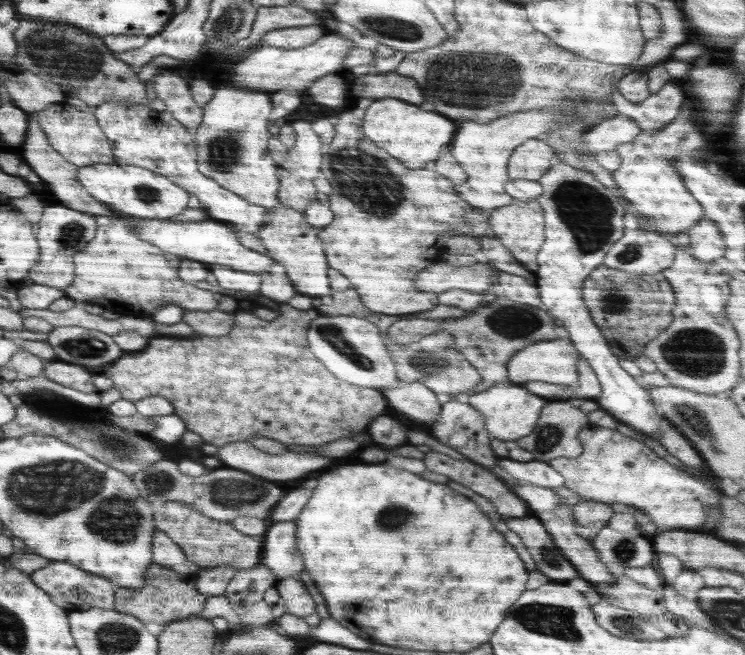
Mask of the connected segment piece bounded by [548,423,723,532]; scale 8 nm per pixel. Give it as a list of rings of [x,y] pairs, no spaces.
[[[592,423],[584,427],[578,437],[583,449],[577,457],[560,457],[548,463],[564,476],[566,488],[590,501],[634,506],[649,516],[658,526],[658,532],[672,528],[700,528],[707,519],[707,508],[720,505],[722,490],[658,457],[642,440]]]

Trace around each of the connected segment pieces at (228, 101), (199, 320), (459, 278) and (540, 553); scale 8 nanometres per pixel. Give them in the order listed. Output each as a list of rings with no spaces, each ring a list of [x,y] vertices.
[[[228,83],[218,86],[215,92],[216,96],[203,106],[203,117],[195,134],[198,170],[252,204],[275,207],[279,191],[276,170],[279,166],[274,164],[268,152],[268,116],[274,106],[271,94]]]
[[[196,310],[196,312],[184,312],[182,322],[190,324],[196,332],[204,336],[224,336],[230,332],[234,324],[234,316],[218,310],[210,310],[210,312]]]
[[[434,264],[416,276],[418,290],[424,292],[446,292],[450,288],[464,288],[470,292],[486,292],[486,288],[496,280],[496,270],[492,264],[473,264],[460,268],[450,264]]]
[[[529,515],[526,517],[508,517],[508,528],[511,528],[522,538],[524,546],[530,550],[536,568],[548,576],[550,580],[574,580],[579,574],[574,570],[567,558],[562,556],[561,550],[552,540],[551,534],[545,529],[540,520],[540,515]]]

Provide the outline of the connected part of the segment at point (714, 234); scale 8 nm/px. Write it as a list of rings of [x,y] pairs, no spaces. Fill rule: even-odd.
[[[700,220],[688,230],[688,236],[692,244],[692,256],[696,256],[700,262],[712,262],[724,256],[726,244],[722,240],[723,232],[712,220]]]

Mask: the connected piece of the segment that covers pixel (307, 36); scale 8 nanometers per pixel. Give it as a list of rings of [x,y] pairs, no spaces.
[[[304,26],[304,28],[282,28],[272,30],[262,36],[258,45],[272,45],[278,48],[304,48],[324,36],[322,26]]]

